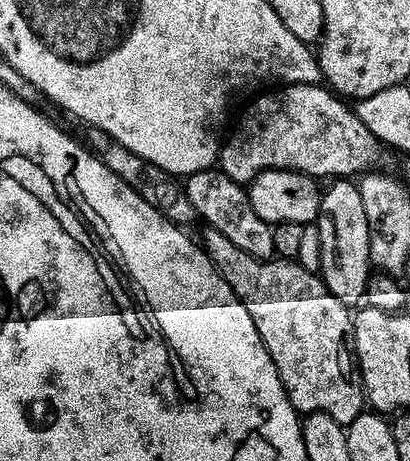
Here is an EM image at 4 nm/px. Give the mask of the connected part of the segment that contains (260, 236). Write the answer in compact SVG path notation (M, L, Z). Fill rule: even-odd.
M218 168L202 170L186 175L185 189L189 196L189 204L193 204L196 215L207 221L212 230L221 232L232 244L237 244L241 252L249 252L249 256L271 260L276 257L273 248L272 223L261 220L257 212L253 212L253 204L249 200L246 189L240 183L225 176Z

